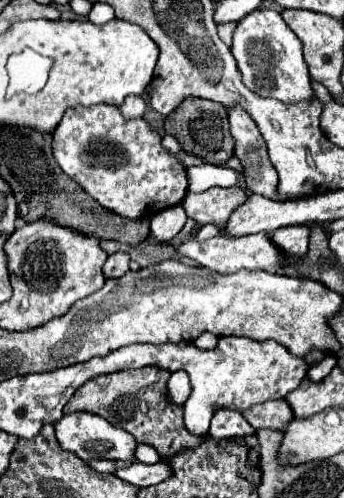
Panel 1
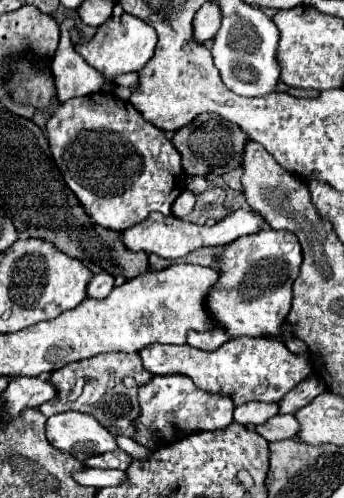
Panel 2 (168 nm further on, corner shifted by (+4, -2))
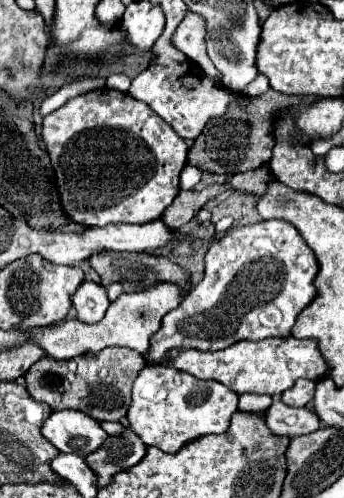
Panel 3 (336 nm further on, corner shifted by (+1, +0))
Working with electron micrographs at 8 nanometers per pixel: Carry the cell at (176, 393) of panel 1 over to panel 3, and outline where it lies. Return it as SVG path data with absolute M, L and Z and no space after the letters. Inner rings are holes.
M147 364L133 382L133 402L127 412L127 422L145 446L175 454L181 446L203 434L225 432L235 412L237 394L227 386L213 380L197 380L169 366Z

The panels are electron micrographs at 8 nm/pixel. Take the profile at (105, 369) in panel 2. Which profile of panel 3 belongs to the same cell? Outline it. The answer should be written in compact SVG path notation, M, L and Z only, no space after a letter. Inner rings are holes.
M105 348L101 354L83 354L75 358L77 372L67 370L67 362L53 362L53 358L37 360L25 374L27 390L37 402L49 404L51 410L81 410L97 422L121 422L131 406L131 386L137 374L145 368L143 354L125 348ZM63 378L71 382L71 388L63 386Z

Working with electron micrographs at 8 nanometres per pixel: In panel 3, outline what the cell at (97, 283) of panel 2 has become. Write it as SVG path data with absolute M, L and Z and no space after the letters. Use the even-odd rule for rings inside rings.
M83 282L73 294L73 308L83 322L99 322L109 306L107 288L101 282Z

